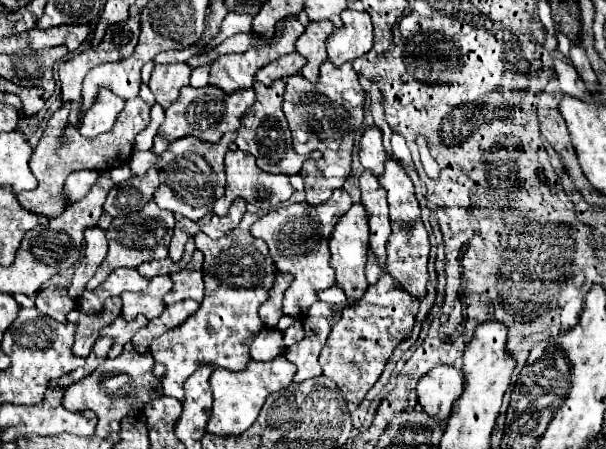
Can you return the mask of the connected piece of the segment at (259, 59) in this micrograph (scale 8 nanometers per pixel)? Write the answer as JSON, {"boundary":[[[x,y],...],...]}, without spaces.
{"boundary":[[[288,21],[284,35],[274,45],[250,47],[246,53],[228,53],[218,57],[212,63],[210,85],[220,87],[228,95],[250,89],[254,83],[254,75],[260,67],[272,63],[274,59],[288,55],[294,51],[296,39],[304,33],[304,25],[298,21]]]}

